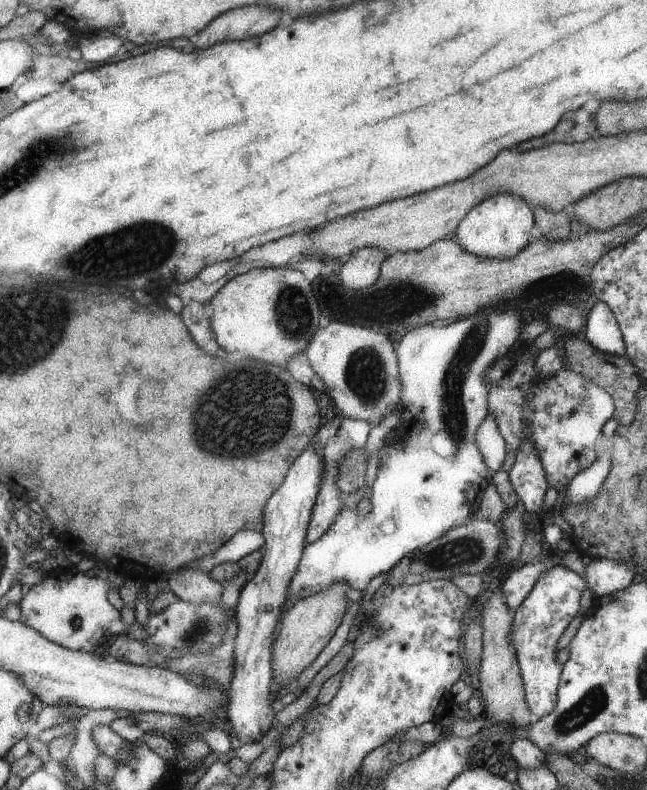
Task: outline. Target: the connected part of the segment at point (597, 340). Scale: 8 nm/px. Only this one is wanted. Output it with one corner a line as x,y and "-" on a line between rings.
596,302
585,320
585,338
597,350
610,355
624,356
624,339
612,309

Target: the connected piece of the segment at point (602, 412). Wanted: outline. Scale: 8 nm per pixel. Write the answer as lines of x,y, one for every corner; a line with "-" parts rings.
525,348
518,356
513,351
505,353
496,361
493,361
484,372
484,378
488,385
488,412
494,416
499,434
503,437
507,453
516,453
524,439
530,439
537,451
541,466
544,468
545,480
548,487
559,492
564,492
571,479
582,470
585,470
594,460
595,440
601,434
603,424
611,418
615,410
615,401
611,395
598,384
592,383
581,373
569,370
563,366
553,376
542,381
536,380
535,356
529,353
530,348

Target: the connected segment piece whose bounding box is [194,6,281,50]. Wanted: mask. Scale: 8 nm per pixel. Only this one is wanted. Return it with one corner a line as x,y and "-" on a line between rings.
243,6
217,16
217,20
207,23
196,35
194,46
207,49
223,41
240,41
263,35
277,24
281,10
271,10
265,6

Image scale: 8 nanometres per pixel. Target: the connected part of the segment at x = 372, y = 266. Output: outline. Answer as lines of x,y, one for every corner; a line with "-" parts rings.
361,247
351,251
348,260
339,269
341,284
357,290
373,284
386,256
387,254
377,247

